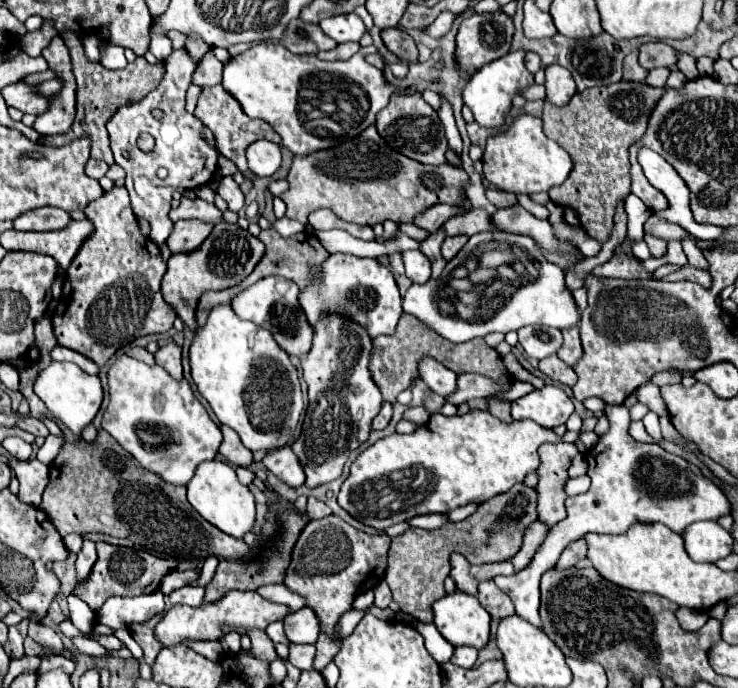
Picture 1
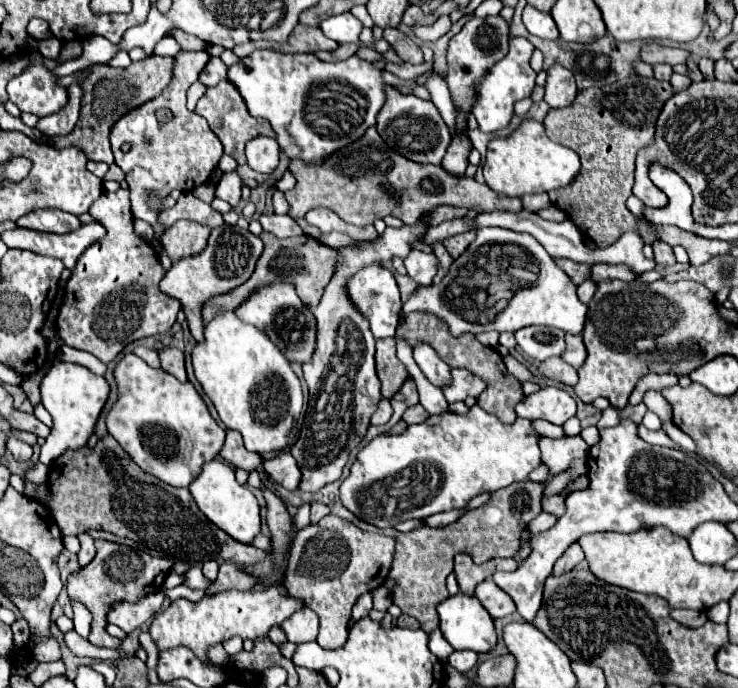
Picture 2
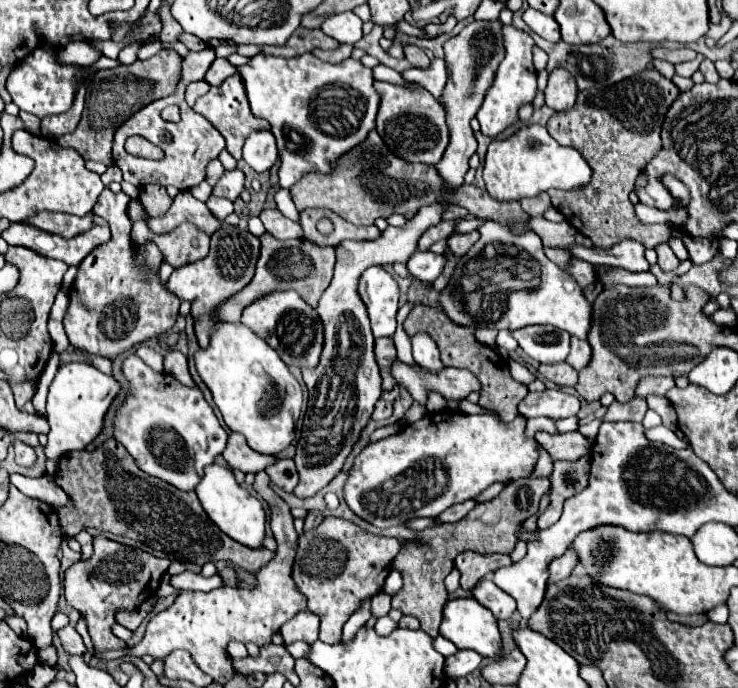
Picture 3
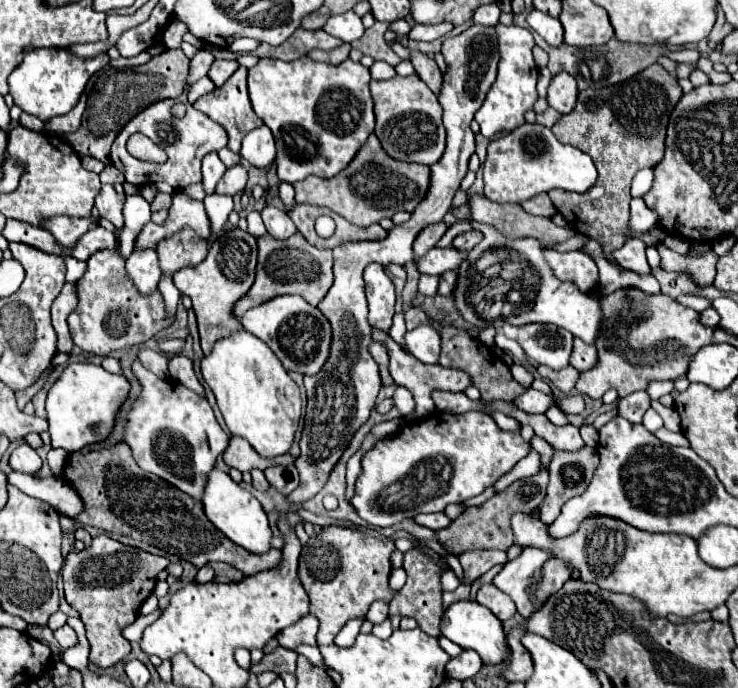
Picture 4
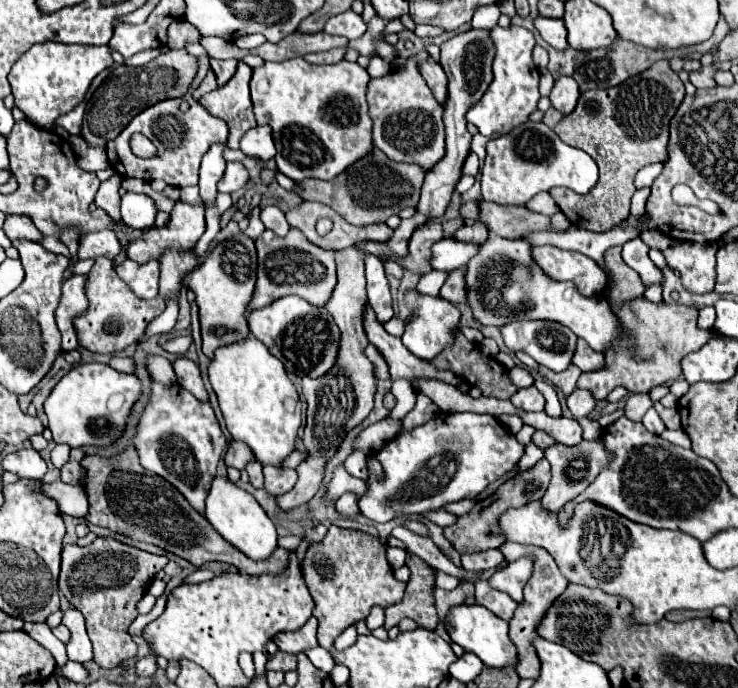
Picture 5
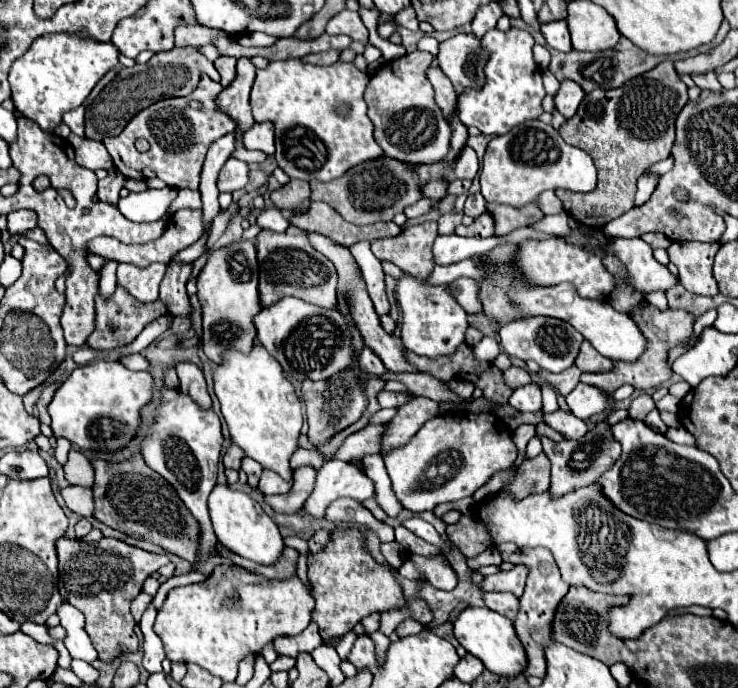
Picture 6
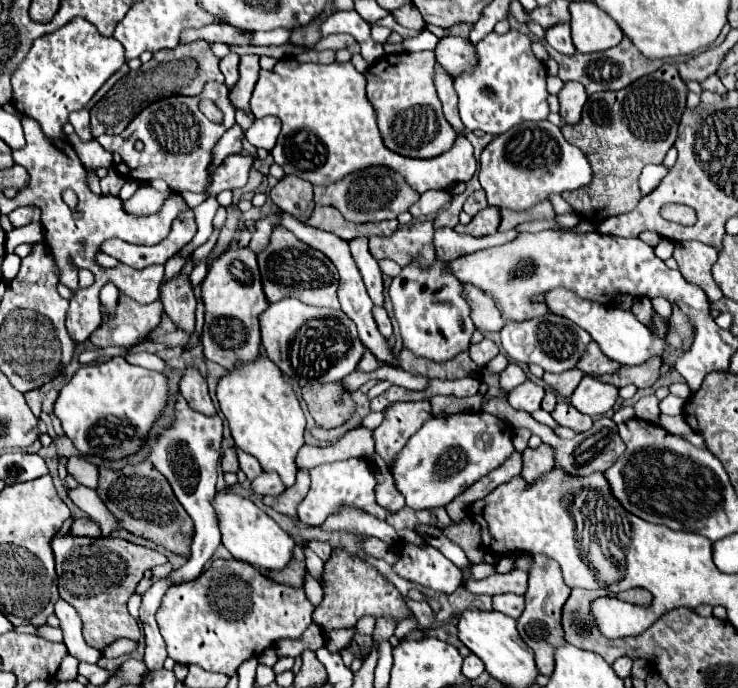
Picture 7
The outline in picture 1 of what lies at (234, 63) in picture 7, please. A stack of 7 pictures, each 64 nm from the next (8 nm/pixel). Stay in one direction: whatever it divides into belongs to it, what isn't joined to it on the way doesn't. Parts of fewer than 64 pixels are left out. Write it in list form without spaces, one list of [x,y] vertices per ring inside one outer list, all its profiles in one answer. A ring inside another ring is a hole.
[[[206,52],[200,60],[200,68],[194,72],[192,82],[198,86],[216,86],[222,82],[222,68],[224,64],[212,52]]]

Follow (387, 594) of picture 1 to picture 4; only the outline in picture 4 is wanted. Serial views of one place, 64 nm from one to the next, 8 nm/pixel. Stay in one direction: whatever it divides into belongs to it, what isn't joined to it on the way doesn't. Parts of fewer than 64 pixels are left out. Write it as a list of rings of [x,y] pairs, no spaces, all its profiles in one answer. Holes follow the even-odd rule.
[[[384,602],[372,604],[372,608],[368,610],[368,616],[366,616],[366,620],[372,622],[374,626],[382,624],[386,618],[388,618],[388,604],[384,604]]]

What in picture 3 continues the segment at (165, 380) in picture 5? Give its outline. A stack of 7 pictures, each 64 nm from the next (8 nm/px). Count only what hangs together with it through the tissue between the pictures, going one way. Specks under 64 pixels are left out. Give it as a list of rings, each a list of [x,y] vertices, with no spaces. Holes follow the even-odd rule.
[[[140,346],[140,348],[136,350],[136,354],[138,354],[154,372],[164,372],[164,356],[162,356],[160,352],[156,352],[156,350],[148,348],[148,346]]]

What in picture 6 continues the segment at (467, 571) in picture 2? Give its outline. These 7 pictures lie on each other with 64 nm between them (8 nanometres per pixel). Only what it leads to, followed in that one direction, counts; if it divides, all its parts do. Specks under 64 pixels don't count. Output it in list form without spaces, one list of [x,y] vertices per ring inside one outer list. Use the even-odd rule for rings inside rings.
[[[490,546],[490,548],[484,550],[480,556],[468,560],[468,566],[470,566],[472,570],[482,568],[482,566],[490,566],[490,564],[496,564],[496,566],[502,564],[502,556],[500,556],[500,552],[498,552],[496,546]]]

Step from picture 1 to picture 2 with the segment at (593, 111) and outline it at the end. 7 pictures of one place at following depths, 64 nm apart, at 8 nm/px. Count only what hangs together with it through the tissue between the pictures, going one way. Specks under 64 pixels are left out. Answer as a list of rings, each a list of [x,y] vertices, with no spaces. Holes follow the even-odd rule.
[[[634,74],[604,88],[580,90],[572,106],[550,110],[544,120],[548,138],[578,152],[584,168],[580,180],[574,180],[568,188],[548,192],[550,202],[560,210],[564,208],[578,230],[600,248],[614,244],[630,230],[638,232],[646,244],[660,240],[658,230],[650,222],[636,218],[626,208],[626,200],[634,186],[636,156],[642,148],[654,142],[656,120],[662,112],[660,108],[664,108],[672,94],[674,88],[670,82]]]

